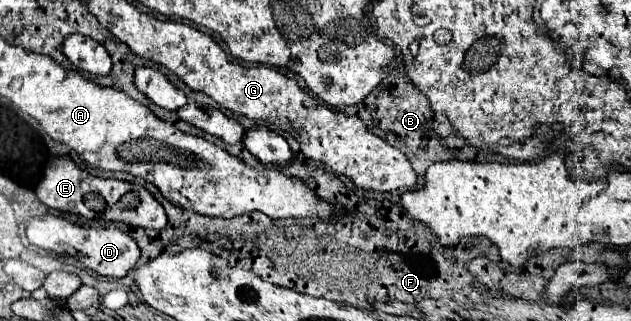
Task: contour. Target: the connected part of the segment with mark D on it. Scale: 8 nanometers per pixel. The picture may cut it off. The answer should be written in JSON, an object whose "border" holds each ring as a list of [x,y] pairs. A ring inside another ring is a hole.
{"border":[[[52,214],[30,220],[26,228],[26,238],[30,244],[42,250],[56,252],[58,256],[74,256],[86,268],[94,270],[100,276],[110,276],[110,278],[124,278],[140,260],[140,248],[126,232],[118,228],[104,228],[104,230],[82,228],[78,224],[66,222],[62,216],[52,216]]]}

